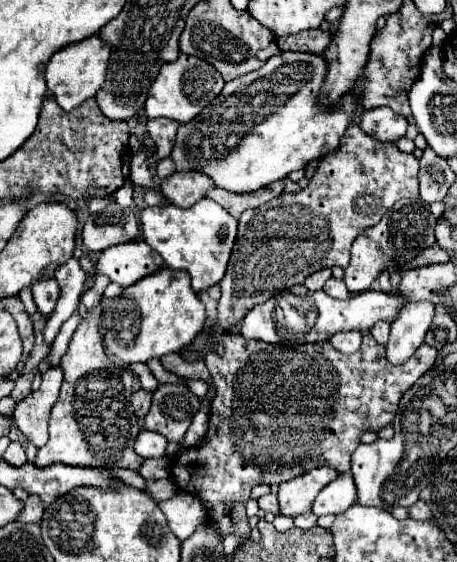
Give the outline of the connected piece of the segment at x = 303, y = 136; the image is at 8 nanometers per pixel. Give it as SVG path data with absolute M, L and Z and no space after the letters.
M288 51L268 59L264 67L234 81L228 81L218 99L210 103L210 107L206 107L190 123L178 127L176 141L172 147L176 171L200 171L214 181L214 187L232 193L250 193L288 177L292 171L306 167L310 161L322 159L322 155L330 151L336 151L346 127L350 125L356 99L350 93L346 95L342 109L320 111L316 105L316 95L320 91L320 85L324 83L324 75L326 61L322 59L322 55Z

